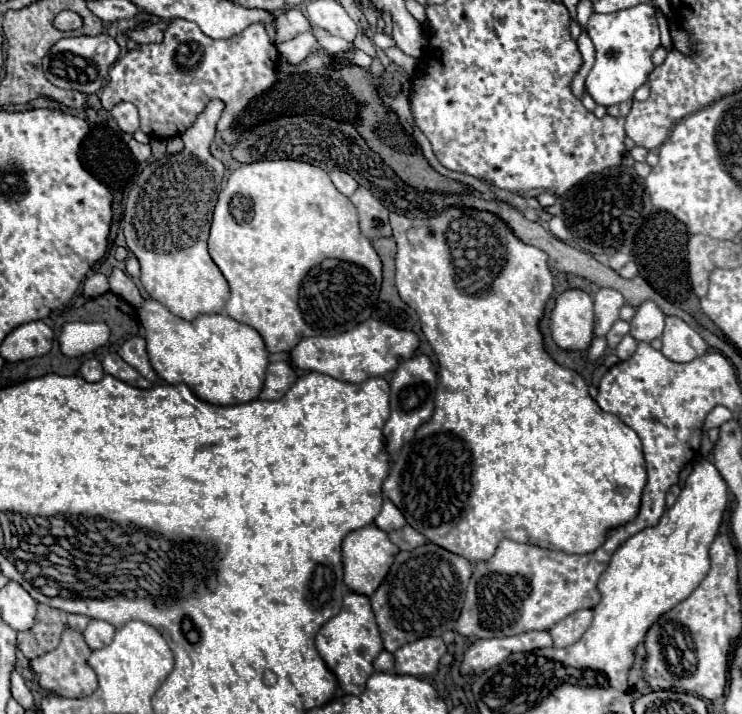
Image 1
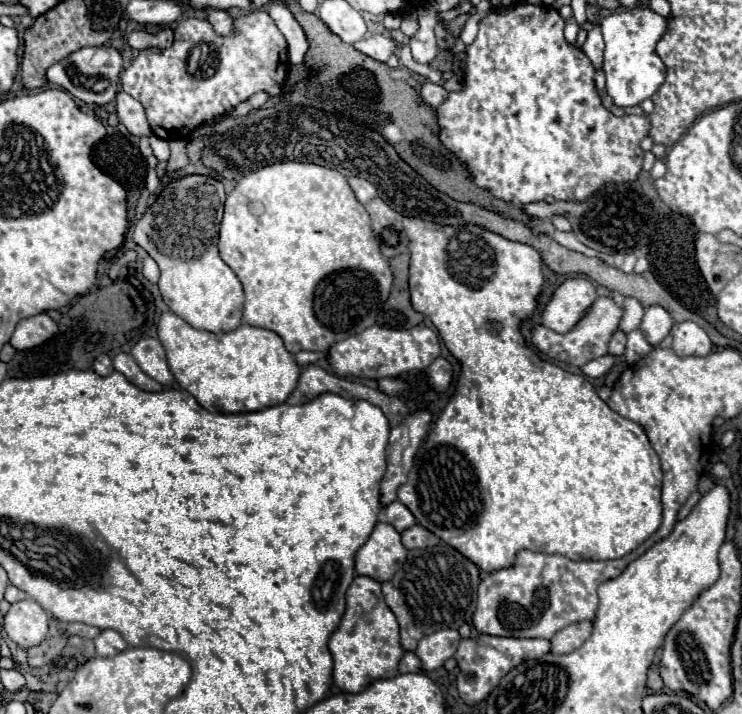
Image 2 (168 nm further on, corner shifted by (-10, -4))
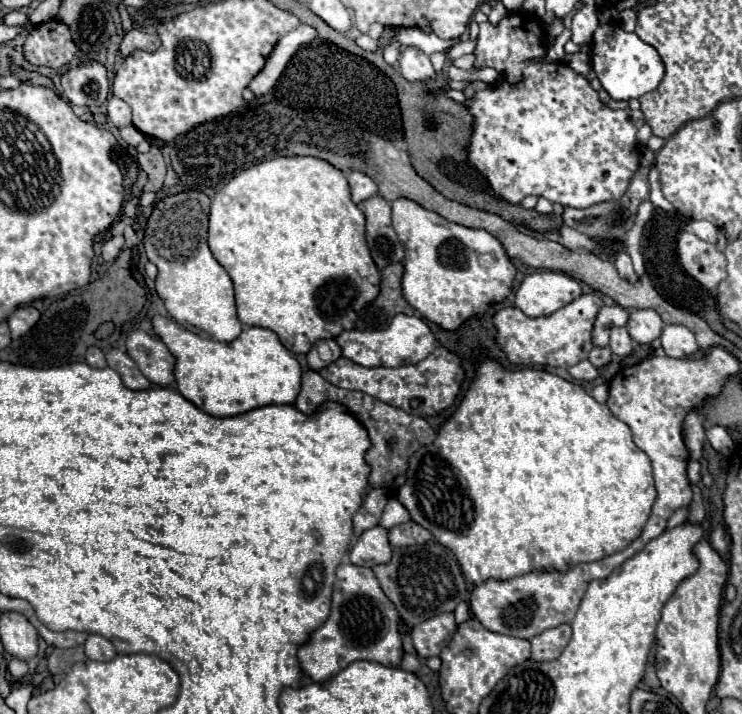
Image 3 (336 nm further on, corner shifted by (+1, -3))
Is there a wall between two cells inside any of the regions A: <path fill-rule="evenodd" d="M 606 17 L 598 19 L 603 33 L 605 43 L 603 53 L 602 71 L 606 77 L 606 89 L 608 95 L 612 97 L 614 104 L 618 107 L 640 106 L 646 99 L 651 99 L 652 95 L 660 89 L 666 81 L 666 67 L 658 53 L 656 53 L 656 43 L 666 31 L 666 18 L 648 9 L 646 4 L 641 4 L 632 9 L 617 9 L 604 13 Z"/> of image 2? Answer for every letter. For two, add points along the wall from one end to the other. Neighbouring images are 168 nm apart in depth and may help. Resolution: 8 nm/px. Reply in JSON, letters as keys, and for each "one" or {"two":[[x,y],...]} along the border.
{"A":"one"}

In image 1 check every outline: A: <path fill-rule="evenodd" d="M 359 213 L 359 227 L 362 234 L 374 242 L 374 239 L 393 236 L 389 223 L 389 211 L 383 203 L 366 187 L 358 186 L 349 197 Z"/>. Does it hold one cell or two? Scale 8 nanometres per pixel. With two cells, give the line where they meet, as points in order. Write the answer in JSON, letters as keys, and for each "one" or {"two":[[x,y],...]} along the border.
{"A":"one"}

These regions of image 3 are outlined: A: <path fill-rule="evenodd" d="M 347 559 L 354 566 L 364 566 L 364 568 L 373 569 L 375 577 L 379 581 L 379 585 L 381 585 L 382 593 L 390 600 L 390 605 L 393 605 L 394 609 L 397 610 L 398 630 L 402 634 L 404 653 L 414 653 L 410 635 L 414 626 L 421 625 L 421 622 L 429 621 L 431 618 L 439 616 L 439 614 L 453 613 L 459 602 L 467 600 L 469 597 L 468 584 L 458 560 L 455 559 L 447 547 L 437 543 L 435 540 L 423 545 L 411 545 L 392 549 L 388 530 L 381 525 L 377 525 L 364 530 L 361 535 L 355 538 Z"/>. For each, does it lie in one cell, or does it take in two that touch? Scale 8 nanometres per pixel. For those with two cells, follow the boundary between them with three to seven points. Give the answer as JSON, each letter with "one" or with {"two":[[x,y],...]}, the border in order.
{"A":{"two":[[393,549],[387,563],[375,565],[372,568]]}}

